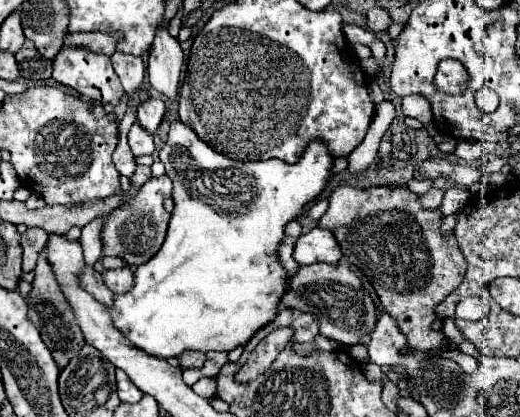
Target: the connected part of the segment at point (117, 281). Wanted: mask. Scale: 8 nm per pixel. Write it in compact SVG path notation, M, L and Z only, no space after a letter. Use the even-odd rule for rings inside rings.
M122 267L122 269L106 269L102 273L102 279L106 283L106 287L112 293L126 293L132 287L132 277L134 273L130 271L130 267Z

